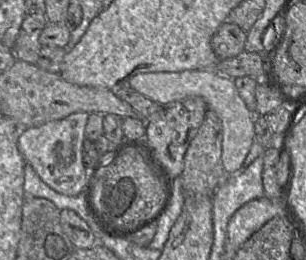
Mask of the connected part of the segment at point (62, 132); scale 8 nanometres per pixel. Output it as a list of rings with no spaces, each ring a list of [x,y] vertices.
[[[77,112],[64,119],[27,128],[21,132],[17,147],[26,163],[51,189],[66,196],[76,196],[85,182],[86,168],[82,159],[82,144],[89,113]]]

